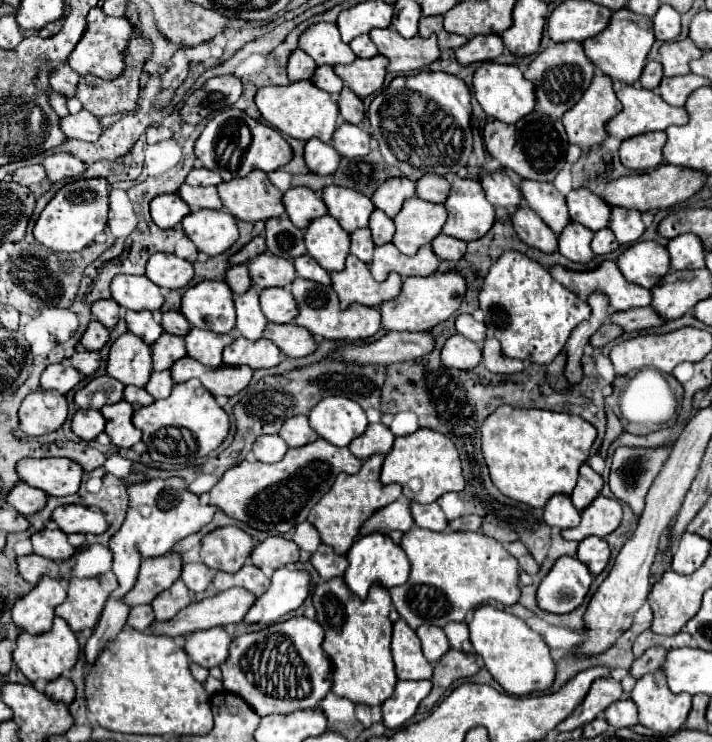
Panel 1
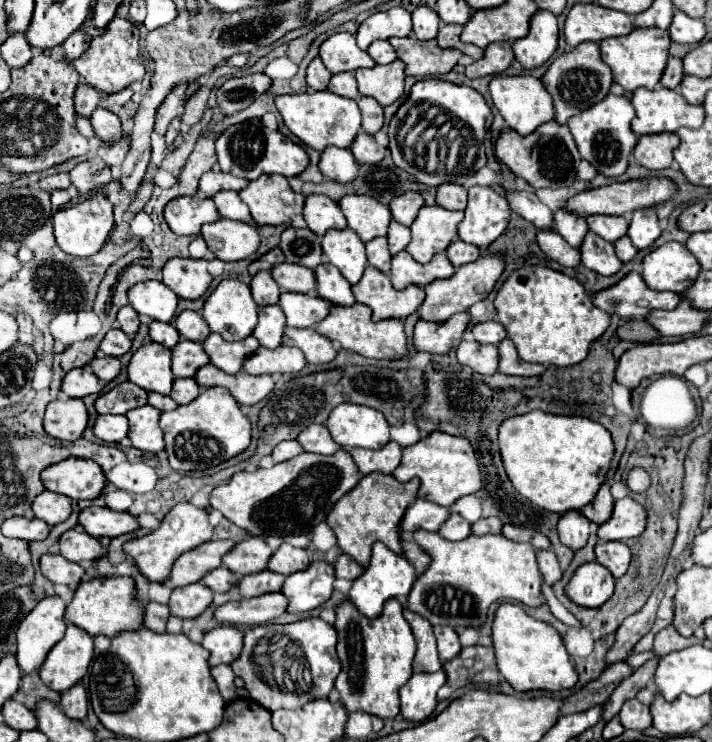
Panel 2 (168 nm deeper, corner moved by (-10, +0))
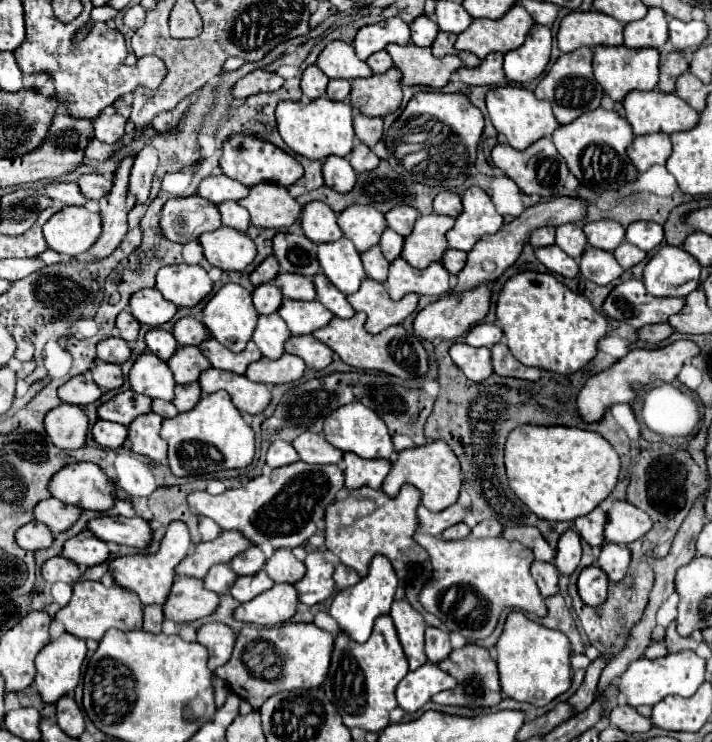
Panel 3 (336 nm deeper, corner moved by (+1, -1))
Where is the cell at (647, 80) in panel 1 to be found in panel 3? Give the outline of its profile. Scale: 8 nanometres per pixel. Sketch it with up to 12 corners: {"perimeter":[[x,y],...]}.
{"perimeter":[[677,50],[661,52],[661,92],[675,92],[675,82],[689,70],[689,60]]}

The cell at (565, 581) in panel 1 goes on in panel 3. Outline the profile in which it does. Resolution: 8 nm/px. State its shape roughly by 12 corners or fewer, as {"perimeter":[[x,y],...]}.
{"perimeter":[[599,566],[583,568],[577,580],[587,606],[605,602],[609,578]]}

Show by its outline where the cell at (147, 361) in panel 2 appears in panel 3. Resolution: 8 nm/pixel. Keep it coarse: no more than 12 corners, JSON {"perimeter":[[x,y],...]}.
{"perimeter":[[145,352],[129,372],[135,392],[175,398],[173,372]]}

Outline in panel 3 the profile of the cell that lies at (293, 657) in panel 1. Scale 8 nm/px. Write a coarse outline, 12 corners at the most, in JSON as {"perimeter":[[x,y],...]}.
{"perimeter":[[315,624],[243,626],[215,670],[251,706],[329,672]]}

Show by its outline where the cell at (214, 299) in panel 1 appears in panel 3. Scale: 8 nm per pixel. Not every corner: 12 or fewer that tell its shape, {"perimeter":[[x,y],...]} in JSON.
{"perimeter":[[225,284],[205,306],[203,324],[231,352],[257,326],[251,294]]}

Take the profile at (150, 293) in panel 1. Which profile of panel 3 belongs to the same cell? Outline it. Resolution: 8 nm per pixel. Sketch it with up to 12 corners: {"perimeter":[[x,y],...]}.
{"perimeter":[[157,288],[131,296],[129,310],[141,324],[157,328],[177,306]]}

